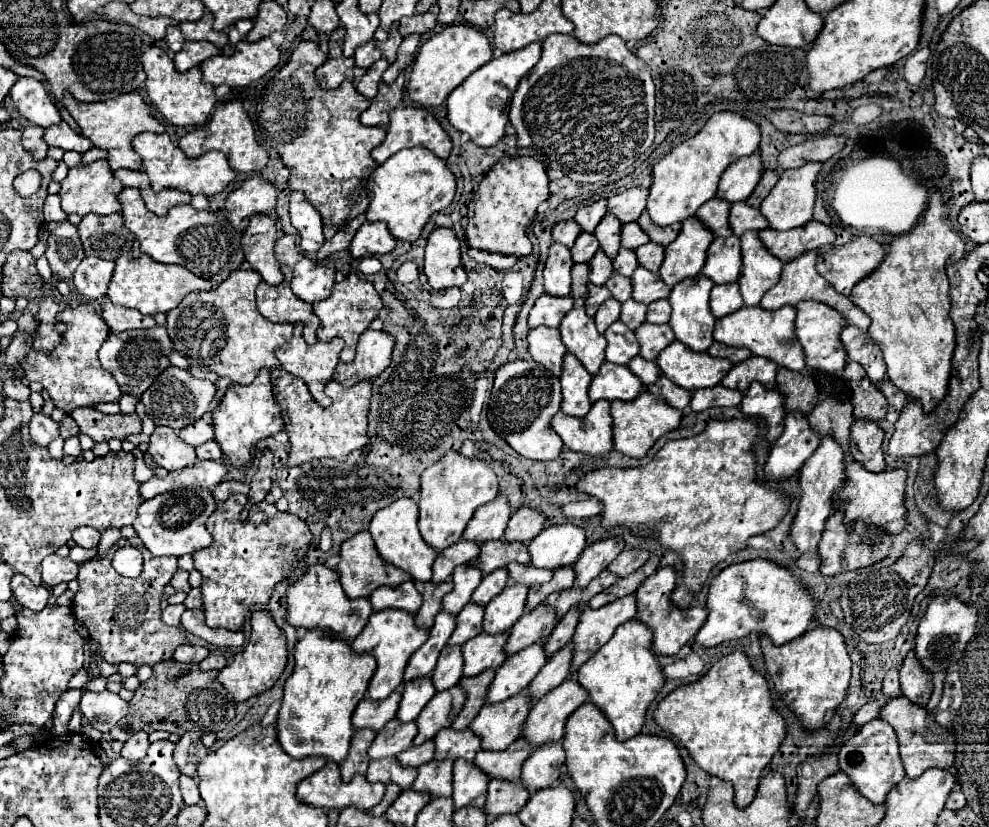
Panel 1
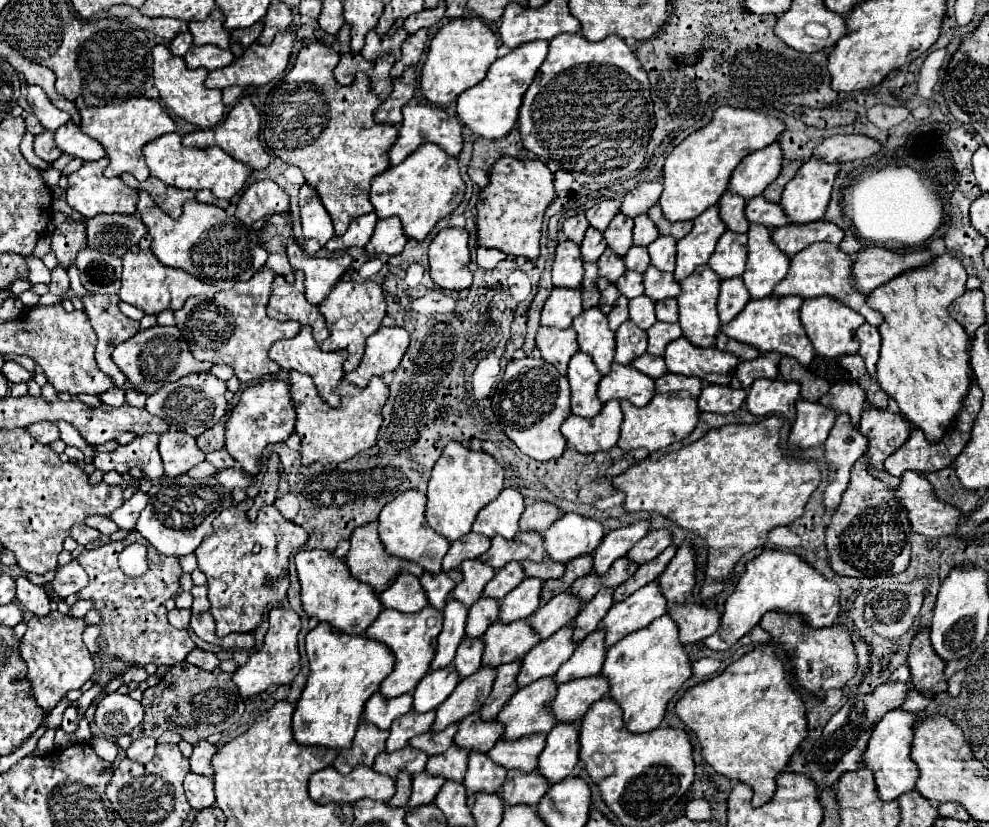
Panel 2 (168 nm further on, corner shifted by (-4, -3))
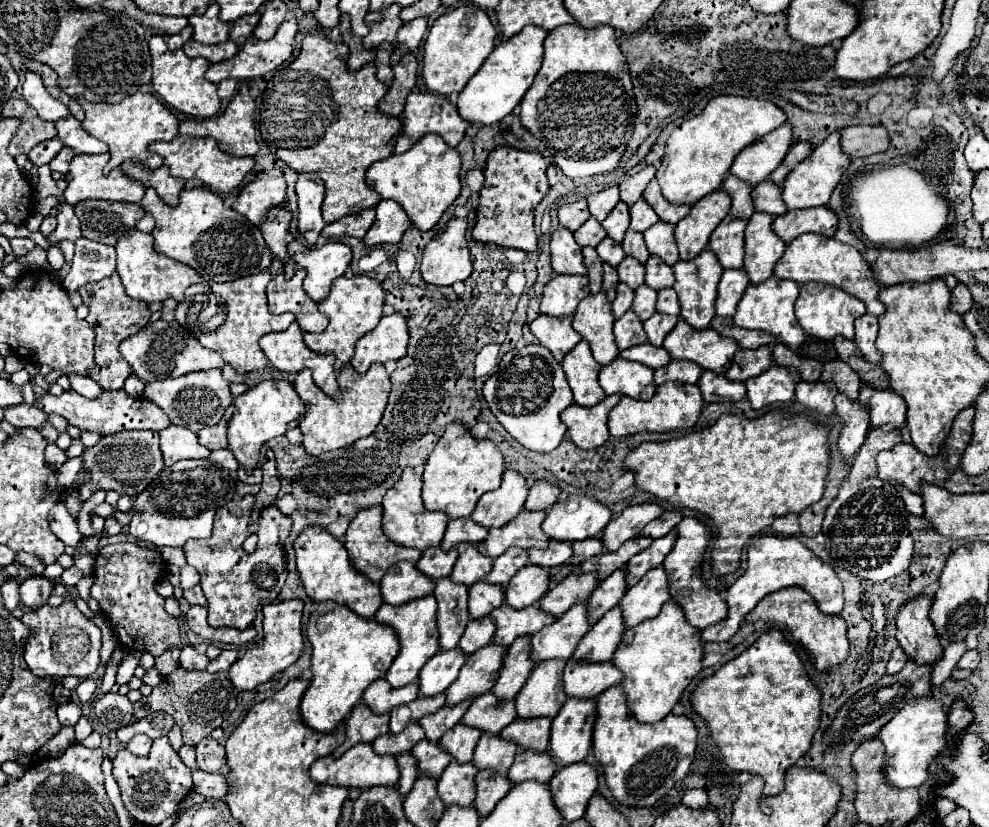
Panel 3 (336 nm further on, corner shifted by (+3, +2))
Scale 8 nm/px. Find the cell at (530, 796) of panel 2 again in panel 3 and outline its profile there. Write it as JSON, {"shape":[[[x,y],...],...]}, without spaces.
{"shape":[[[523,749],[515,755],[515,761],[507,773],[513,785],[523,781],[541,781],[547,783],[557,771],[555,761],[549,757],[549,753],[533,753],[531,749]]]}

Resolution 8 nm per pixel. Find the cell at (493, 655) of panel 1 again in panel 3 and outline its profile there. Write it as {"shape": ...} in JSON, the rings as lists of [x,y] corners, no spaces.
{"shape":[[[501,605],[491,613],[491,617],[495,619],[495,625],[497,625],[497,633],[495,633],[493,641],[499,645],[507,645],[507,647],[517,637],[533,635],[557,619],[557,617],[545,613],[539,605],[531,605],[521,611],[517,611],[509,605]]]}

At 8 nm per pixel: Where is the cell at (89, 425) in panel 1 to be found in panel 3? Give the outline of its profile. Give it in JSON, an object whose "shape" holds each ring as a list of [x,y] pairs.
{"shape":[[[123,389],[121,391],[101,391],[101,397],[95,397],[95,399],[87,399],[75,391],[65,391],[61,397],[45,393],[43,399],[35,401],[35,407],[45,409],[47,415],[57,413],[57,415],[65,417],[71,425],[79,427],[81,431],[95,431],[99,435],[117,433],[117,431],[125,431],[125,429],[161,431],[171,425],[167,413],[161,407],[157,407],[153,401],[147,401],[145,397],[131,397]]]}

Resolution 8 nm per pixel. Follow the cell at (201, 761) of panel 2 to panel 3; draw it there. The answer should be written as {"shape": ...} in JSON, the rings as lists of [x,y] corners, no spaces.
{"shape":[[[205,737],[195,749],[197,749],[197,765],[201,771],[221,773],[221,775],[229,773],[225,761],[225,749],[219,741],[215,741],[213,737]]]}

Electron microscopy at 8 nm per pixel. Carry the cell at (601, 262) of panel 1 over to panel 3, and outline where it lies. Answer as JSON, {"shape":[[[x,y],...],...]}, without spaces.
{"shape":[[[605,237],[597,247],[597,253],[599,253],[599,257],[603,259],[603,261],[607,261],[607,263],[611,263],[613,267],[617,267],[627,255],[625,255],[625,251],[623,251],[623,247],[619,245],[619,243],[615,243],[611,237]]]}

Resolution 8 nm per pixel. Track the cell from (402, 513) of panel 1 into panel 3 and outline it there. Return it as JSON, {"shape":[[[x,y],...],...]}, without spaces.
{"shape":[[[405,469],[401,473],[401,479],[385,493],[383,499],[383,531],[397,545],[425,551],[427,547],[437,547],[441,543],[449,519],[445,517],[445,513],[433,513],[425,509],[421,499],[421,485],[423,481],[413,469]]]}

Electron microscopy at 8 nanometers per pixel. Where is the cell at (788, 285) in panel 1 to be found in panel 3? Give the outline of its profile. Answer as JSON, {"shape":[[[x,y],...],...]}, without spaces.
{"shape":[[[805,233],[791,241],[783,253],[783,257],[775,265],[777,279],[791,279],[795,283],[807,283],[807,281],[819,281],[819,283],[829,283],[845,289],[847,293],[855,295],[867,305],[867,313],[871,315],[881,315],[885,313],[885,305],[879,301],[879,291],[881,285],[875,281],[875,273],[871,265],[863,259],[863,255],[847,245],[841,243],[833,237],[825,237],[819,233]]]}

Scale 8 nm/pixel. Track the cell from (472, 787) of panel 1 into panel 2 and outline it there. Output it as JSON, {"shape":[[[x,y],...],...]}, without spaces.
{"shape":[[[470,752],[468,754],[468,770],[466,770],[466,778],[464,778],[466,794],[472,796],[476,792],[486,792],[486,794],[500,792],[506,772],[508,770],[494,764],[486,754]]]}

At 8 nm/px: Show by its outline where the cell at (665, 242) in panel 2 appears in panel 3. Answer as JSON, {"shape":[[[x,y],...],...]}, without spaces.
{"shape":[[[657,221],[653,227],[649,227],[643,233],[649,253],[659,255],[667,265],[675,265],[679,261],[679,249],[673,233],[675,233],[675,227],[663,221]]]}

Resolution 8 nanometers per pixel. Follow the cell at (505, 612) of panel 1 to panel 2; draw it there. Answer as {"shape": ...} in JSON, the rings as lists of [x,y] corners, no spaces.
{"shape":[[[524,578],[520,586],[516,586],[510,594],[506,594],[500,602],[498,620],[504,624],[530,618],[540,606],[540,590],[542,582],[538,578]]]}

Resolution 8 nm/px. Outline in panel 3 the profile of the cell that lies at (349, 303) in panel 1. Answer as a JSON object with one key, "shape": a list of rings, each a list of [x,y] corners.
{"shape":[[[367,275],[339,277],[333,281],[329,297],[319,303],[319,311],[329,317],[329,327],[323,333],[303,333],[303,341],[311,351],[317,351],[319,355],[333,353],[337,357],[335,367],[339,369],[351,361],[357,339],[377,327],[383,315],[383,289],[375,279]]]}

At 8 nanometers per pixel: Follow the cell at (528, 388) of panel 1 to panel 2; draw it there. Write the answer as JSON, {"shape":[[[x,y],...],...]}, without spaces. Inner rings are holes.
{"shape":[[[542,358],[512,360],[506,366],[500,388],[492,398],[492,408],[500,420],[504,434],[530,458],[552,460],[566,450],[566,438],[560,434],[562,422],[570,416],[568,378]],[[540,410],[540,412],[536,412]]]}

